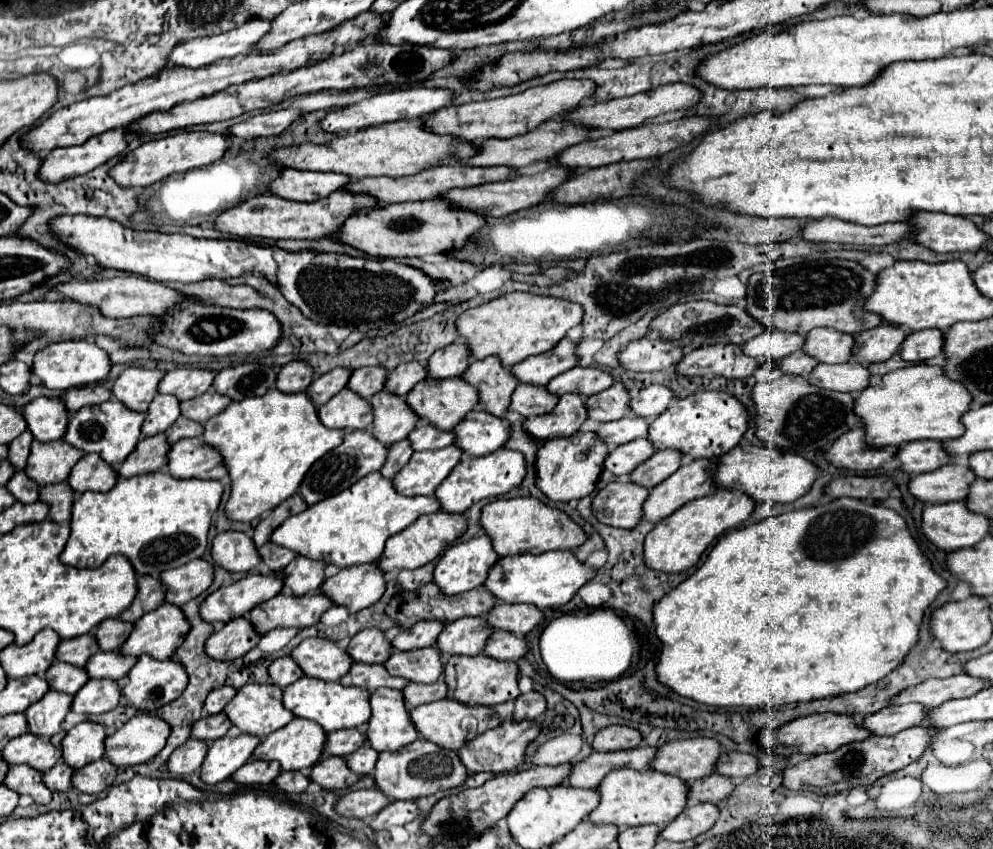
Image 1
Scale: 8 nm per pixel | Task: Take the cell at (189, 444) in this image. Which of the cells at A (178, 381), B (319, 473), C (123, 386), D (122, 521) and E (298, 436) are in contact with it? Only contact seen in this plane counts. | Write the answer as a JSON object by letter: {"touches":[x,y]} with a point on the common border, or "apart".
{"A":"apart","B":"apart","C":"apart","D":{"touches":[191,477]},"E":{"touches":[216,450]}}

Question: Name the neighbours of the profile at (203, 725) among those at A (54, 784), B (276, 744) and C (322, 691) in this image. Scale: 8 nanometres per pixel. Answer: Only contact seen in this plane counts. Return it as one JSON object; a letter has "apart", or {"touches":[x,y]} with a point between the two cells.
{"A":"apart","B":"apart","C":"apart"}

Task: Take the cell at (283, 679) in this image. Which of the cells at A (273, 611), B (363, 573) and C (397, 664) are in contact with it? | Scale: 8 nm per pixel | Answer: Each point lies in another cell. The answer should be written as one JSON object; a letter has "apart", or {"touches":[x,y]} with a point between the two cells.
{"A":"apart","B":"apart","C":"apart"}

